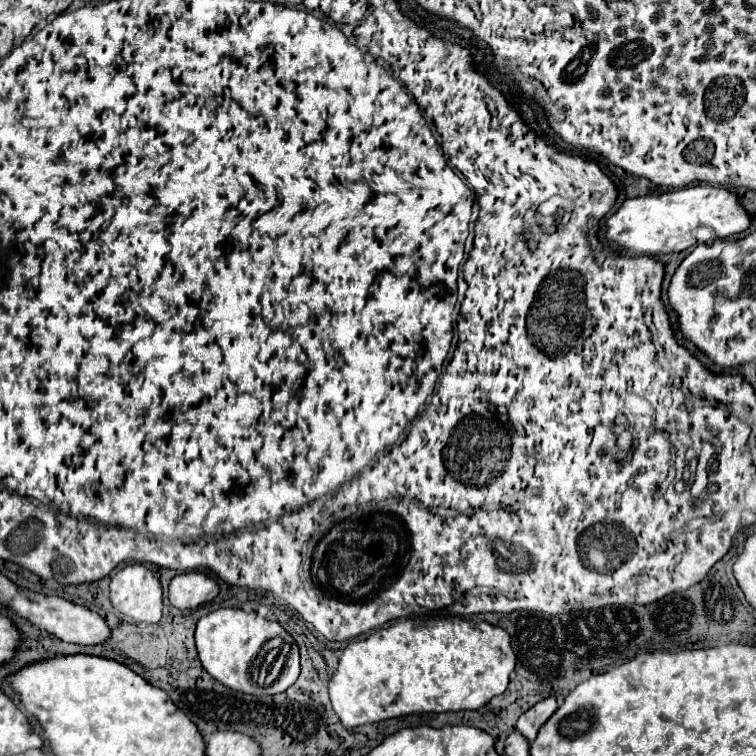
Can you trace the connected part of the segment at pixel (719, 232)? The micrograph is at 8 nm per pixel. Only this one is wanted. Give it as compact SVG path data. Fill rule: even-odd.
M696 184L664 194L646 194L628 198L614 216L606 220L606 238L614 242L624 254L658 256L668 252L682 252L694 246L696 230L700 226L712 228L718 238L744 232L750 226L750 216L740 204L738 196L726 188Z

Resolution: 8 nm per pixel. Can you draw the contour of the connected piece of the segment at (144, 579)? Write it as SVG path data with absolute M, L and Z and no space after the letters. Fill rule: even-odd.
M126 564L116 570L110 584L112 606L136 622L154 624L162 618L160 580L144 564Z

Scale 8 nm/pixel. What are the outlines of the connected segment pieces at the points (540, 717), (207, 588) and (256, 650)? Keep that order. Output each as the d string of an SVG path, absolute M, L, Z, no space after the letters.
M554 696L542 700L542 702L538 702L538 704L534 704L528 712L524 712L524 714L518 718L518 724L516 724L518 732L520 732L526 740L532 742L532 740L536 738L538 730L540 730L540 728L546 724L546 720L556 712L556 708L558 708L558 704L556 704L556 698L554 698Z
M186 572L172 578L168 588L168 600L180 610L196 608L218 596L220 588L214 578L202 572Z
M240 608L210 612L200 618L196 626L196 648L206 672L238 692L256 696L280 694L290 688L300 674L300 656L294 638L278 622L270 622L256 612L244 612Z

